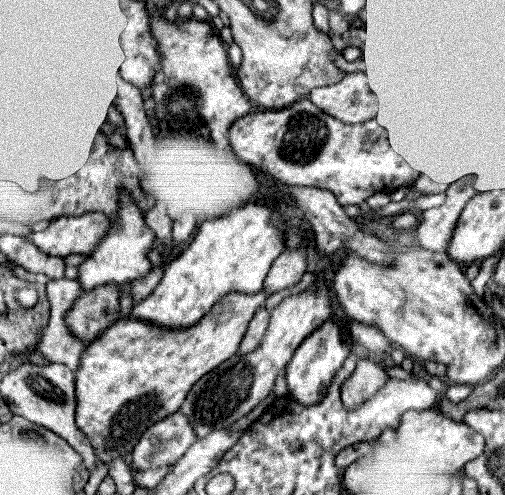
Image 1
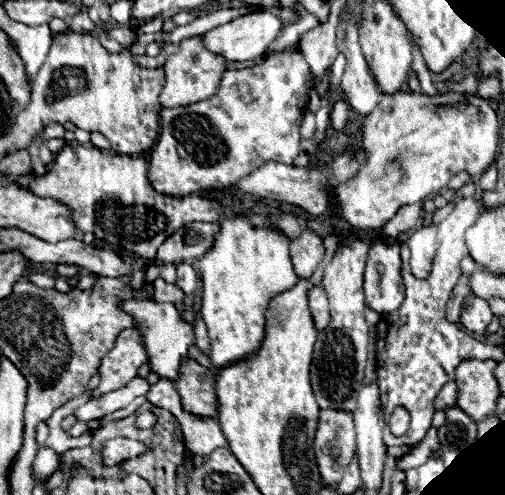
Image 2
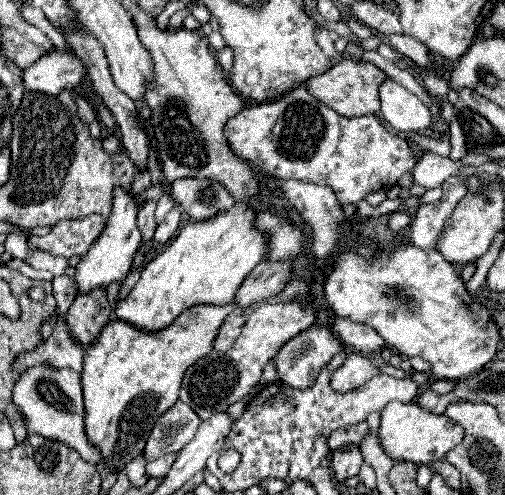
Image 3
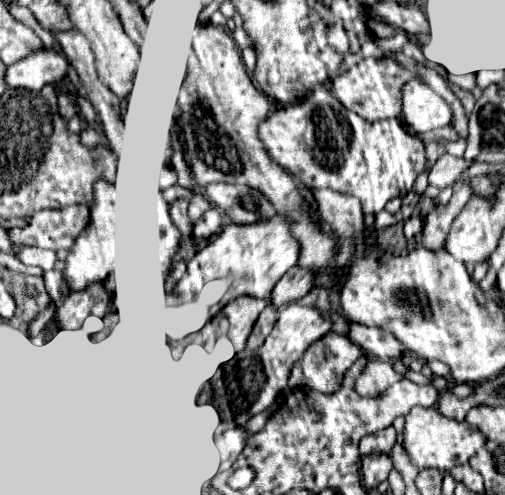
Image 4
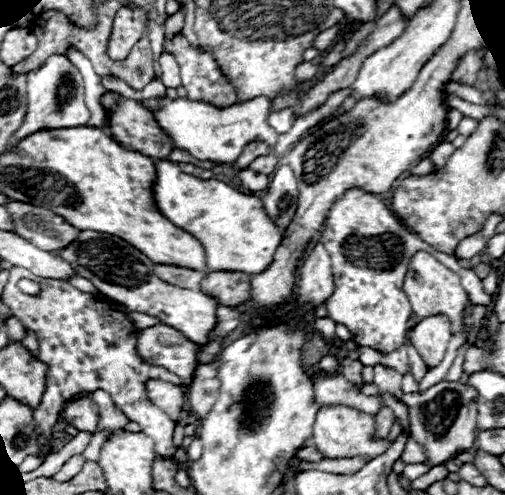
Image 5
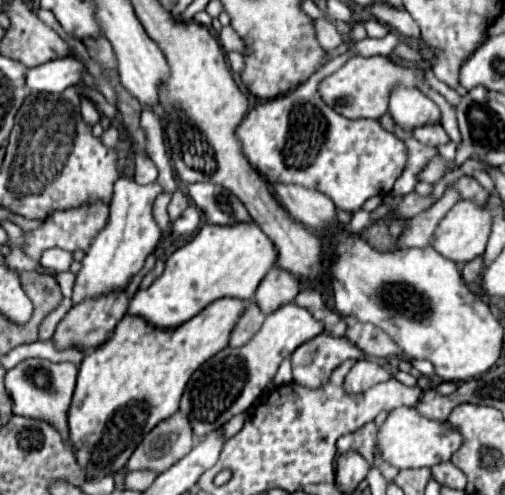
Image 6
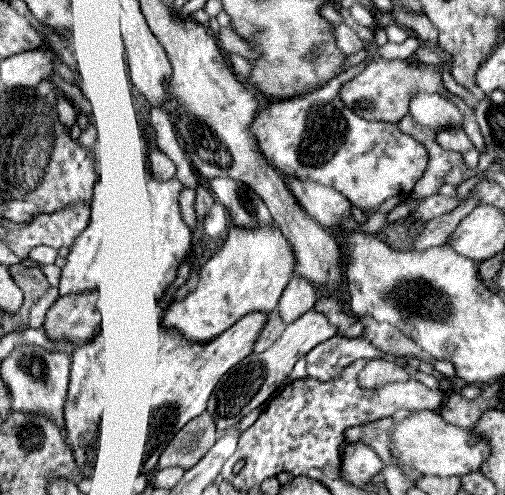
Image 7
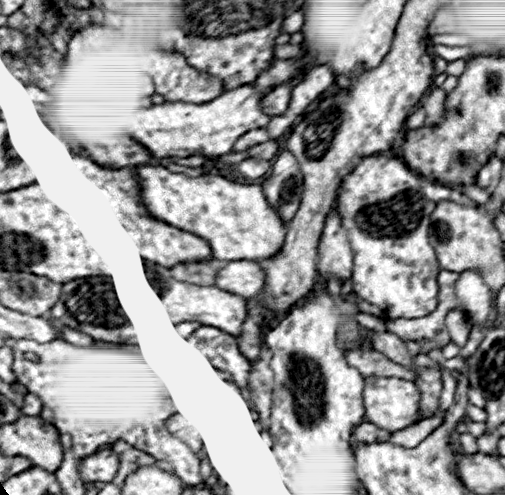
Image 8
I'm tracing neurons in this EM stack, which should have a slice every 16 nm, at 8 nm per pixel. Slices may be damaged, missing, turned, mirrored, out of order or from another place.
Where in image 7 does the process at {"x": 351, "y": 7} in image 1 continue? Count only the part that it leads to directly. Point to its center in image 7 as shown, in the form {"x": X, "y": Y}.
{"x": 384, "y": 2}

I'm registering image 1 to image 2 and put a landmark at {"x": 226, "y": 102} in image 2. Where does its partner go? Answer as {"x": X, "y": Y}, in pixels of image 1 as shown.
{"x": 352, "y": 137}

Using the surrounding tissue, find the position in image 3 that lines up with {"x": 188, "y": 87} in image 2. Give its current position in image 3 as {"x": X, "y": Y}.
{"x": 337, "y": 95}

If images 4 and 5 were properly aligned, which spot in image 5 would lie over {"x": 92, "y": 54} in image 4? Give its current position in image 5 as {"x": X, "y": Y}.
{"x": 389, "y": 42}

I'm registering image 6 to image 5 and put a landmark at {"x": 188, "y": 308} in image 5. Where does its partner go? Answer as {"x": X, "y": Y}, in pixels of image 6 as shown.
{"x": 283, "y": 328}

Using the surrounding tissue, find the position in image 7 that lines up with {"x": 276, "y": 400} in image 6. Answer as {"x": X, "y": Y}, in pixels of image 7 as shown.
{"x": 288, "y": 394}

